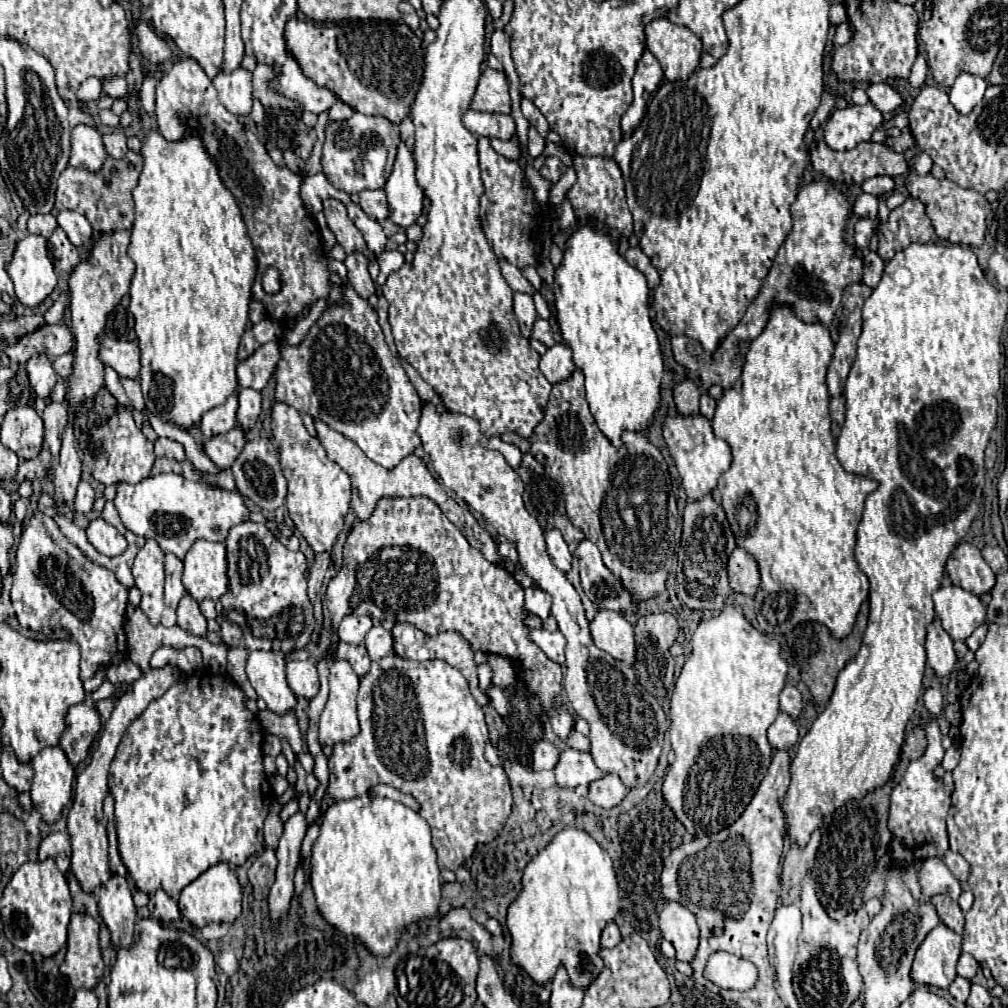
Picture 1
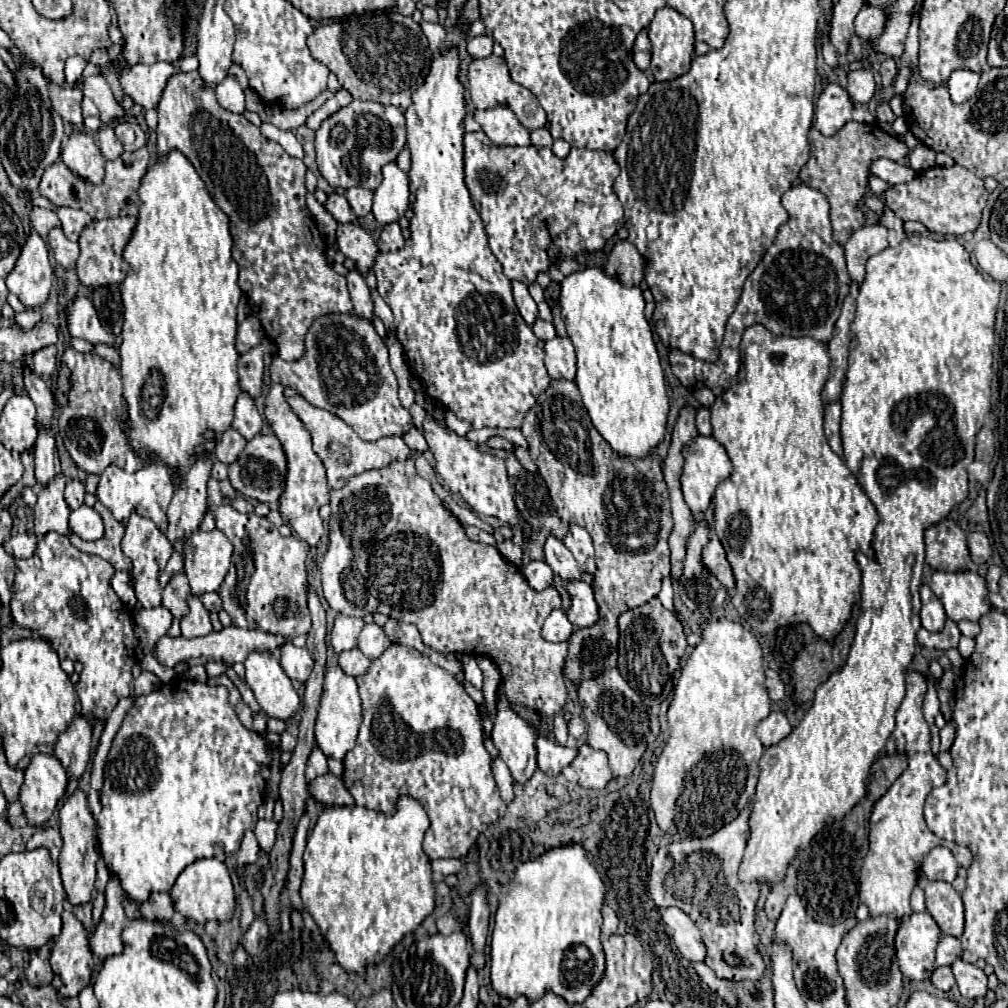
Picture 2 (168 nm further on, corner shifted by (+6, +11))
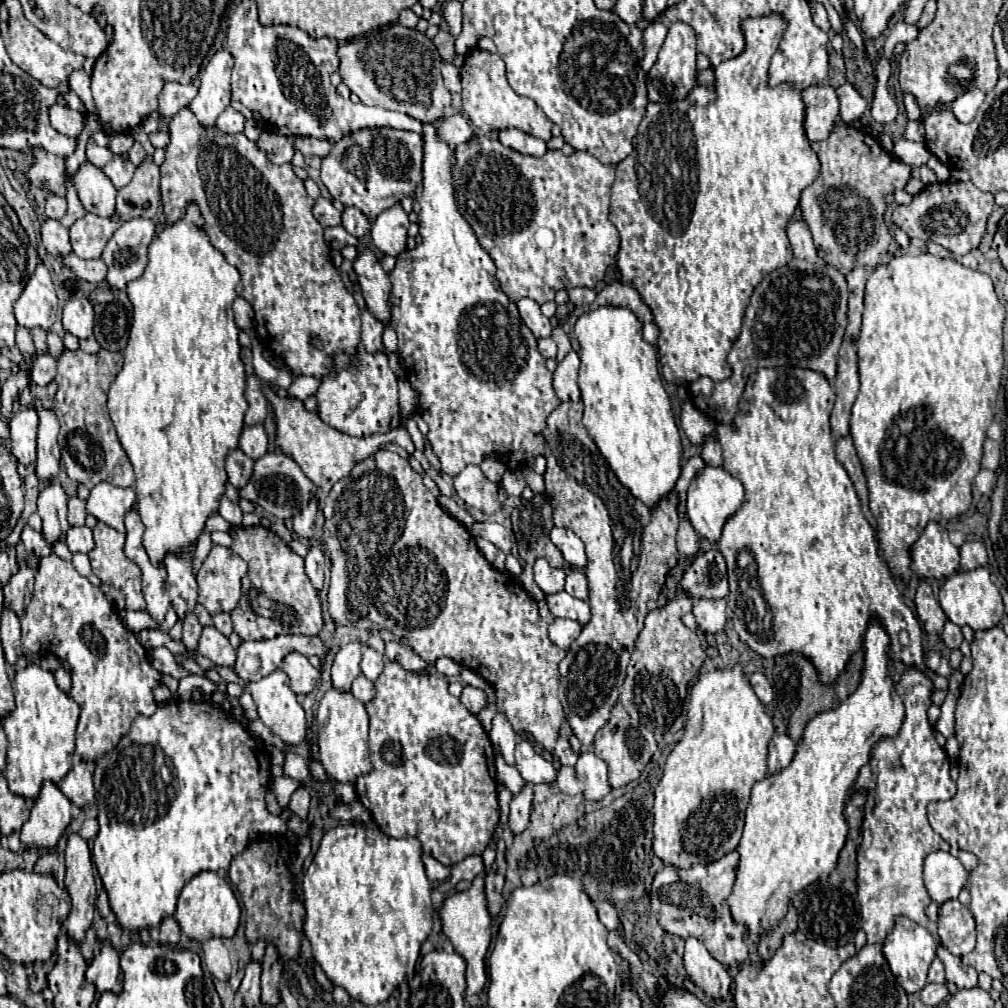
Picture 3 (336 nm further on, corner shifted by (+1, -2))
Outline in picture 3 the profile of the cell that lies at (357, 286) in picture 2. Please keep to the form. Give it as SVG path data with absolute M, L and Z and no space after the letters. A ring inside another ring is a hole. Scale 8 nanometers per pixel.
M366 309L360 311L360 319L362 319L362 345L368 353L374 353L374 351L384 351L384 345L382 345L382 331L384 331L384 325Z

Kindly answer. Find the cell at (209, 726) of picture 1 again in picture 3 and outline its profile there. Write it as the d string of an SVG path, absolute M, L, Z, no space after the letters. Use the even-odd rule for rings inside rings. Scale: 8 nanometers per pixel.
M172 699L172 701L164 703L164 705L160 705L152 717L138 715L134 719L130 731L120 739L120 743L114 747L114 751L108 753L102 787L100 787L100 793L98 793L100 831L98 831L98 837L94 839L94 847L92 847L92 859L96 863L96 869L98 869L100 877L102 877L104 889L106 889L106 893L110 897L110 907L116 913L116 919L118 919L120 927L124 927L128 931L146 929L146 927L158 927L160 921L166 915L174 913L176 899L178 899L182 887L186 885L186 881L190 881L200 871L220 871L220 869L228 871L230 861L234 859L234 855L238 855L238 853L242 853L246 849L250 833L284 835L286 833L286 823L280 817L272 817L268 813L268 809L266 809L266 803L264 803L264 795L270 789L270 781L272 781L270 759L264 755L264 751L260 751L258 743L250 737L246 727L242 727L240 721L236 721L230 713L222 711L220 707L214 707L208 701L196 703L196 701Z

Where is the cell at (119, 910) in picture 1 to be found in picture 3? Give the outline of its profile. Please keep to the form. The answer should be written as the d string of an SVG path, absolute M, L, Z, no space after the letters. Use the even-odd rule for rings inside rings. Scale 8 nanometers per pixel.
M104 941L100 947L100 953L94 955L86 979L96 985L96 991L122 991L122 969L120 969L120 953L118 949L110 943Z

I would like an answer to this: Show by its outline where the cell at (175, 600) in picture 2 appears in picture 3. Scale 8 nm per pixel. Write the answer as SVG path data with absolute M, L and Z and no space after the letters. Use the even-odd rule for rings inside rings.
M186 613L186 617L182 619L182 625L184 625L184 633L182 633L182 643L188 647L188 649L196 649L198 645L198 639L200 639L200 631L202 631L202 625L198 621L198 617L194 613Z

